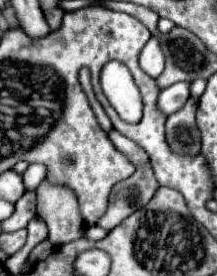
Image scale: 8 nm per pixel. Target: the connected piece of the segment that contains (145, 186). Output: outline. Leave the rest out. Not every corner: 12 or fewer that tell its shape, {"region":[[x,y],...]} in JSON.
{"region":[[116,129],[114,147],[136,171],[110,191],[108,209],[96,223],[114,229],[158,189],[148,155]]}

